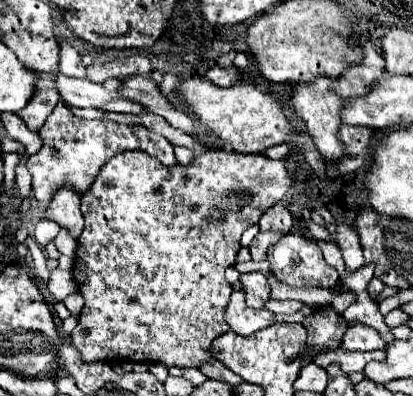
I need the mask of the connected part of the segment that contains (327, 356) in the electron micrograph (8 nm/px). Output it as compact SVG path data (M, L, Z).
M332 351L318 355L314 363L324 369L328 365L340 365L342 373L350 375L354 371L364 371L368 361L382 361L382 359L384 359L384 351Z

